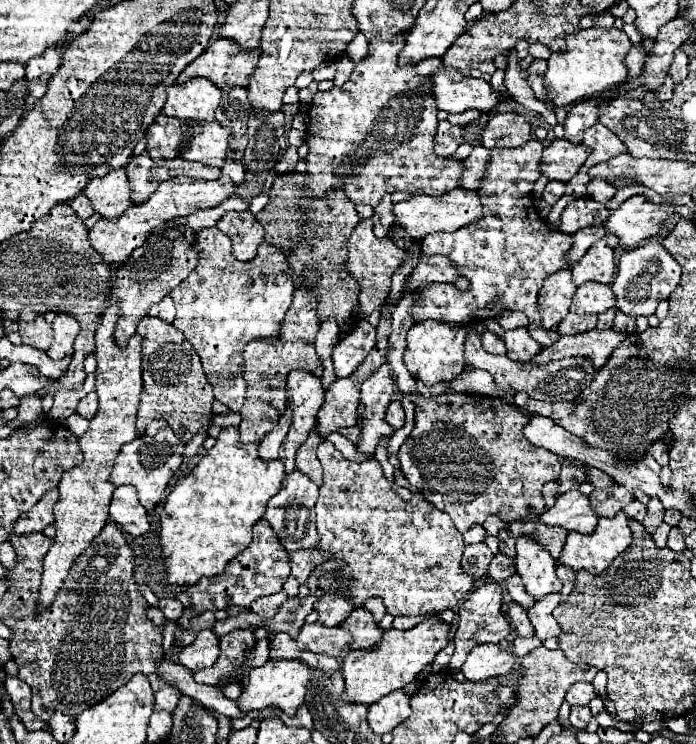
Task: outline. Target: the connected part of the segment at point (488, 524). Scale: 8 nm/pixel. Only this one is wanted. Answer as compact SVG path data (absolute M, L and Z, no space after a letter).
M490 516L490 518L484 522L486 532L492 534L492 536L496 536L498 530L502 530L502 528L506 528L506 526L508 526L508 522L506 522L506 520L500 520L498 516Z

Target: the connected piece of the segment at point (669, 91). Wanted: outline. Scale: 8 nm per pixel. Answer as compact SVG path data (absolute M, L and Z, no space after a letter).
M666 74L664 78L664 84L656 90L656 96L660 98L660 101L669 101L673 96L674 80L670 78L670 74Z

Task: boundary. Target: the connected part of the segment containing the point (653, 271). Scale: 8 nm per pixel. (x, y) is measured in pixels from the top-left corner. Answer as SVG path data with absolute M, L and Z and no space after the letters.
M650 240L634 250L628 250L620 256L618 274L612 284L612 290L618 298L618 310L628 316L650 316L654 314L656 306L674 292L680 282L680 266L668 254L668 250L658 240Z

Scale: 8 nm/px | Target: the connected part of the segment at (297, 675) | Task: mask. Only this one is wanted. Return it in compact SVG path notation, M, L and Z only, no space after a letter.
M272 660L260 668L252 668L248 678L248 688L238 698L238 706L242 706L246 712L262 710L266 706L278 706L288 716L294 716L298 706L304 704L308 682L312 680L312 668L304 660Z

